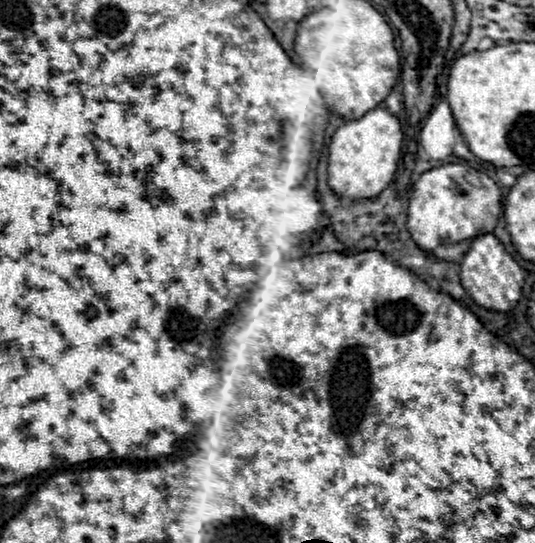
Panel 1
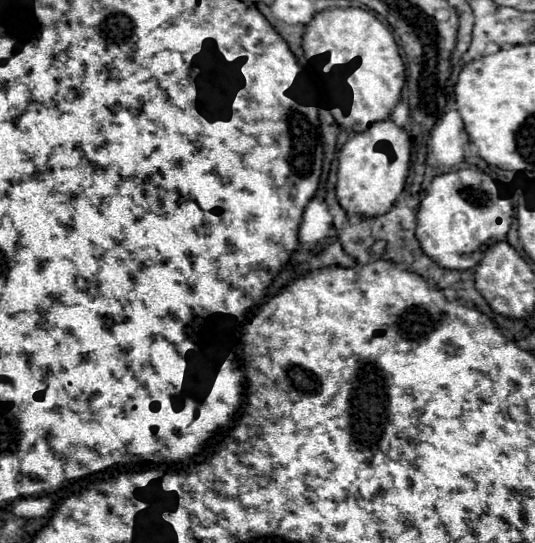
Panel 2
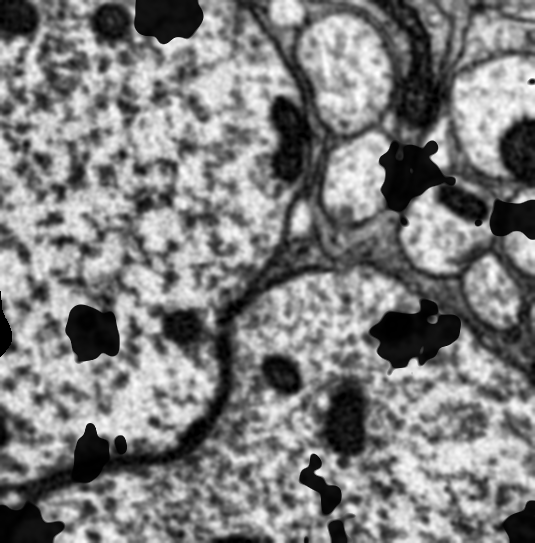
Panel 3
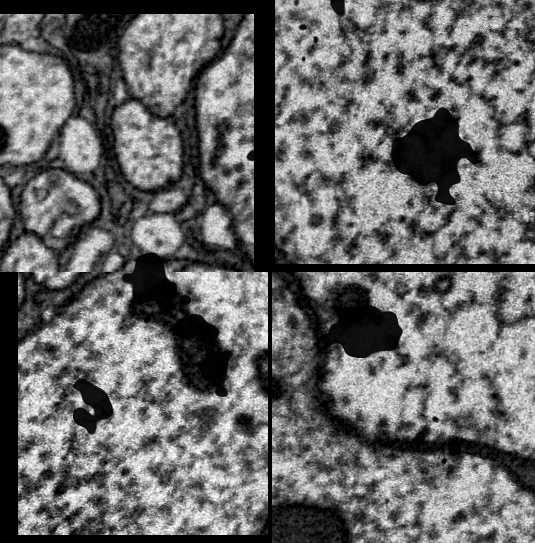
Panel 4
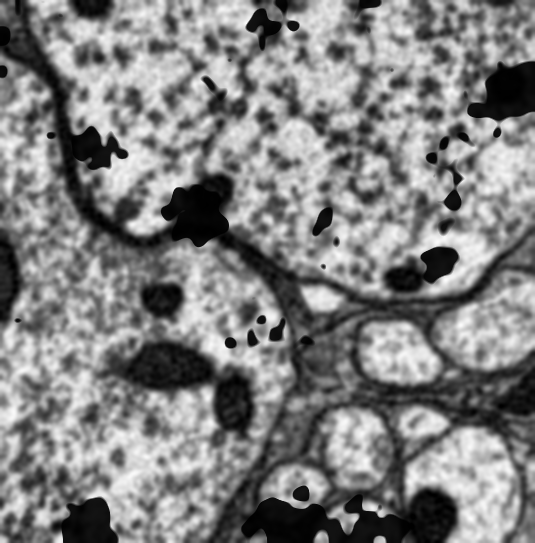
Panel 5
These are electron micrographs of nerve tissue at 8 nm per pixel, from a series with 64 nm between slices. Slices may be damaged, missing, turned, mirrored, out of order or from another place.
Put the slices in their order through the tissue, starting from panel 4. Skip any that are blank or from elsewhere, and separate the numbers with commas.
4, 5, 1, 2, 3

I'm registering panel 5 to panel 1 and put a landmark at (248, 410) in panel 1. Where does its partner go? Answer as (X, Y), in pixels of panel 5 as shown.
(121, 271)

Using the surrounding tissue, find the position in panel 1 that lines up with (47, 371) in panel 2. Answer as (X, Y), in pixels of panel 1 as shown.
(25, 365)

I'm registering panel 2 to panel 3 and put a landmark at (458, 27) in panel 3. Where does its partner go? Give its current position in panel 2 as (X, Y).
(464, 23)

